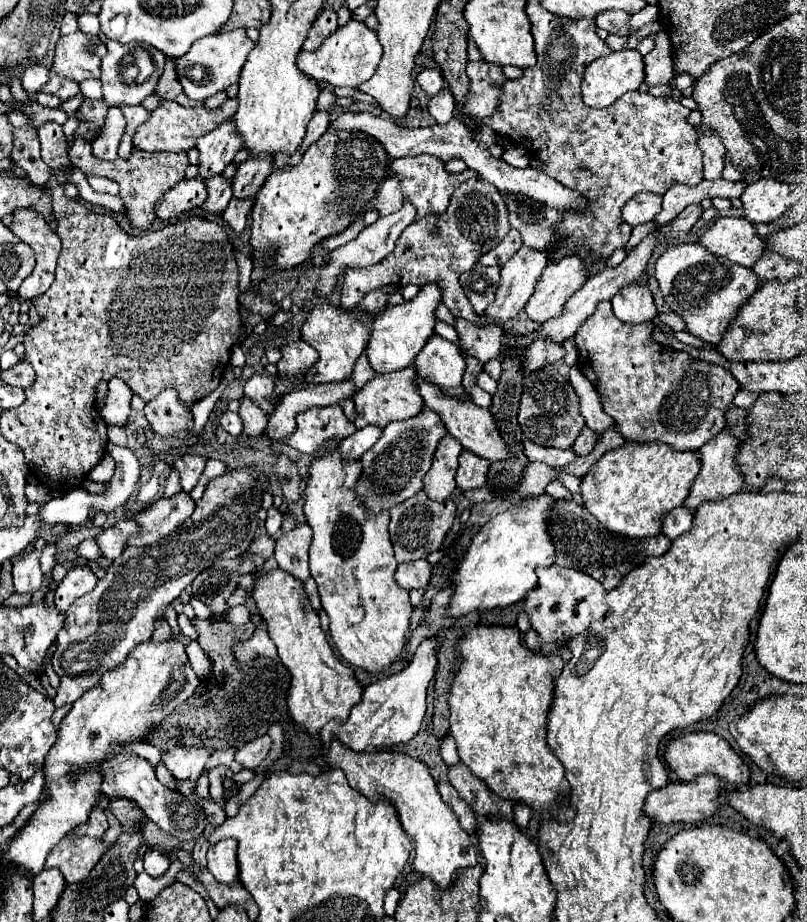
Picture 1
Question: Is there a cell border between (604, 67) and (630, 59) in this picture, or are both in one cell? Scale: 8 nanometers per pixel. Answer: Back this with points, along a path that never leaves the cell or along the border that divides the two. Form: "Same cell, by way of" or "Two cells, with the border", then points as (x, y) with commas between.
Same cell, by way of (609, 63), (623, 68)

